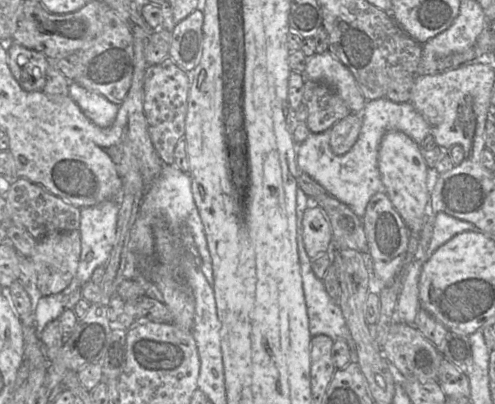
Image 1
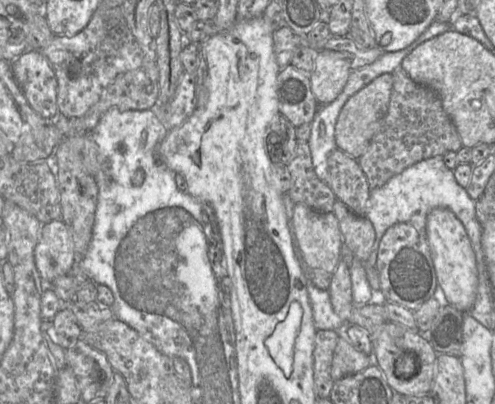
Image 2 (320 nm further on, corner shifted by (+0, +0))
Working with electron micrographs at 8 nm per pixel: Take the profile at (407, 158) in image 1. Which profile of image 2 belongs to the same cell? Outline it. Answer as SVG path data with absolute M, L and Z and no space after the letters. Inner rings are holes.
M437 207L427 215L425 238L430 248L438 285L443 289L447 301L457 309L469 312L477 295L478 272L475 253L464 225L452 211Z

